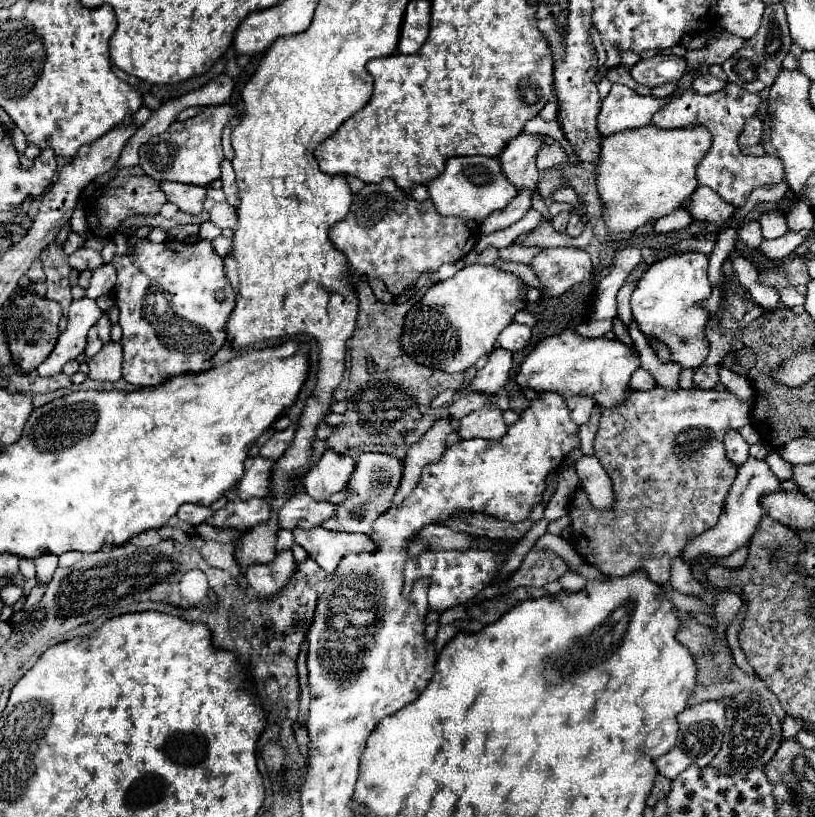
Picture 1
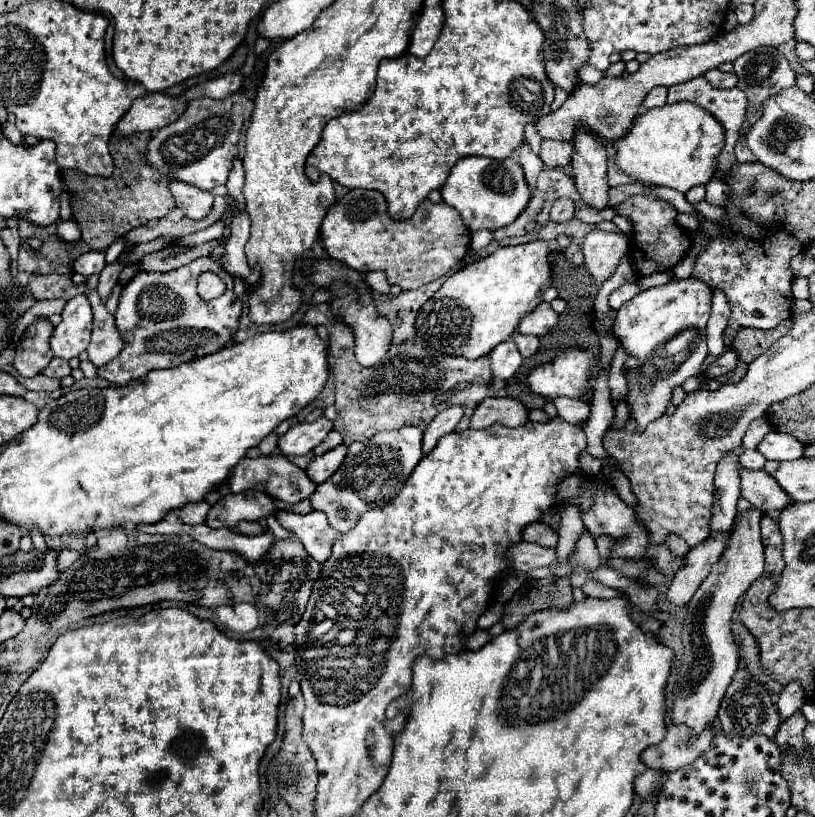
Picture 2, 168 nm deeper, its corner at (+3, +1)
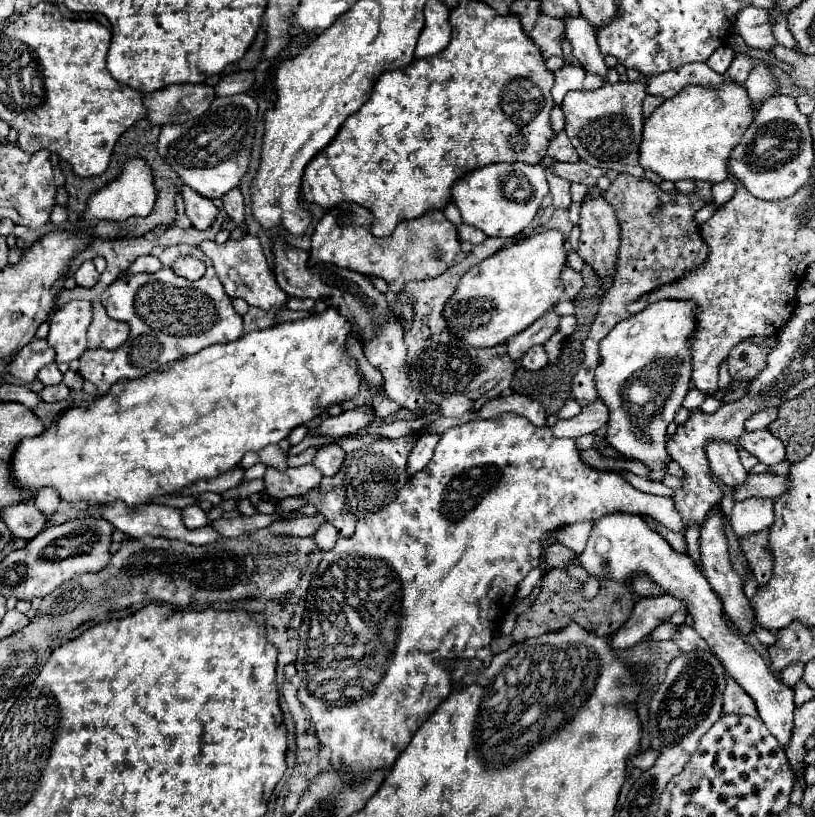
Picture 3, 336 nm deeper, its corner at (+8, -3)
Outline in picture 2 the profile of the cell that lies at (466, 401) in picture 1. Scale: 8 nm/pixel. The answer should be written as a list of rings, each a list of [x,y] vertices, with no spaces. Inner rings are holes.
[[[456,404],[456,406],[448,406],[448,408],[444,408],[440,414],[436,414],[436,418],[434,418],[434,420],[428,424],[428,428],[424,430],[422,452],[428,454],[428,452],[436,446],[436,442],[438,442],[442,436],[454,432],[454,428],[456,428],[456,424],[462,420],[464,412],[466,412],[466,408],[460,406],[460,404]]]

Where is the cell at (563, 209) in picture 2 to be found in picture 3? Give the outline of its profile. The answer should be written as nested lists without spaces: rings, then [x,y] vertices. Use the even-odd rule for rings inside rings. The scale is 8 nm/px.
[[[545,168],[547,174],[547,182],[549,182],[549,190],[551,190],[551,200],[555,208],[569,208],[571,204],[571,194],[569,194],[569,182],[563,178],[557,178],[557,174],[553,174],[553,170]]]

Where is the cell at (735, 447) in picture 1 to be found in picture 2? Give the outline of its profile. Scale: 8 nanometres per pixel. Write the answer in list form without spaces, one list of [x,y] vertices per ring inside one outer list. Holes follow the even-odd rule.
[[[726,454],[716,468],[716,494],[714,494],[714,514],[710,520],[712,532],[732,530],[736,516],[736,502],[740,498],[740,462],[738,454]]]

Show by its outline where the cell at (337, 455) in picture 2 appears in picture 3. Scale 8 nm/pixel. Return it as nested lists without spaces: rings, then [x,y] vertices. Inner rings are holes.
[[[327,444],[317,450],[313,464],[323,472],[323,476],[333,476],[345,460],[345,450],[339,444]]]

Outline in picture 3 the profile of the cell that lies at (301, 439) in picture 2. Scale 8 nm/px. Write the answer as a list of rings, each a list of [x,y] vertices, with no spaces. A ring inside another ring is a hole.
[[[353,408],[353,410],[345,410],[343,414],[335,416],[335,418],[327,418],[323,420],[323,424],[317,428],[321,434],[325,436],[349,436],[355,434],[357,430],[373,424],[375,416],[373,416],[373,408]]]

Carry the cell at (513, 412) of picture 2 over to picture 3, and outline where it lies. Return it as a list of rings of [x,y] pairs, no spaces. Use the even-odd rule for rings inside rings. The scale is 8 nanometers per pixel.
[[[509,394],[509,396],[499,396],[499,398],[493,398],[493,400],[487,400],[483,404],[483,408],[479,410],[481,418],[493,418],[493,416],[503,414],[503,412],[521,414],[535,426],[547,424],[547,414],[545,414],[541,402],[531,400],[525,394]]]

